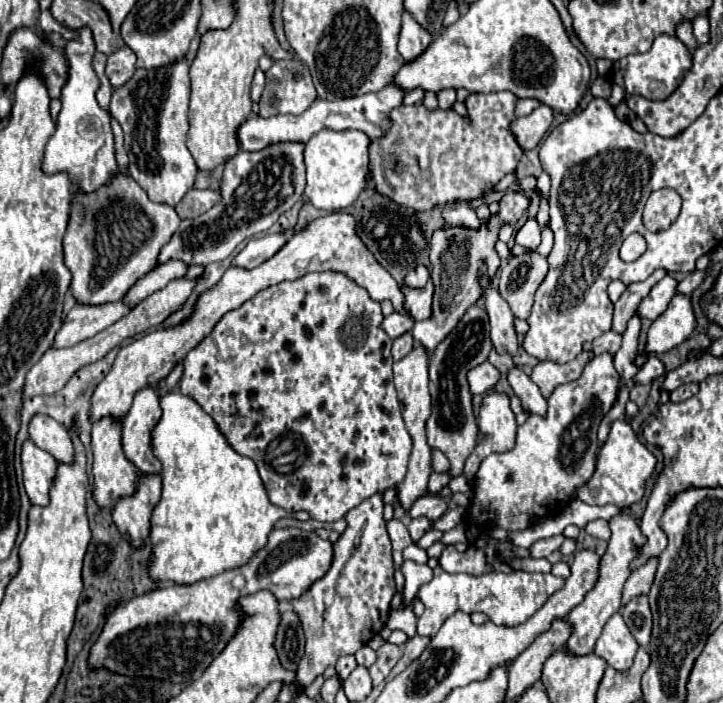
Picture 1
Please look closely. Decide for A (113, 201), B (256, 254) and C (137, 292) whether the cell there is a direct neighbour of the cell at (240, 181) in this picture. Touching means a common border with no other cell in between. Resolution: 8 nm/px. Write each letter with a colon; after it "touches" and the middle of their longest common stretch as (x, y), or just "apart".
A: touches (167, 242)
B: touches (256, 236)
C: touches (176, 260)

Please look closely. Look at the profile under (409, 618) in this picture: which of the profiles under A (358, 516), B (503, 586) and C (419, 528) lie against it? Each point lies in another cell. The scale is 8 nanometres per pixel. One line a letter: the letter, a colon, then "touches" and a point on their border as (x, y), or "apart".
A: touches (388, 617)
B: touches (416, 625)
C: apart

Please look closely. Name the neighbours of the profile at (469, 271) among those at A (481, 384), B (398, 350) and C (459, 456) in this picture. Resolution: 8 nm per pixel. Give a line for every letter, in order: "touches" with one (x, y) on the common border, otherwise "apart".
A: apart
B: touches (413, 338)
C: touches (454, 327)

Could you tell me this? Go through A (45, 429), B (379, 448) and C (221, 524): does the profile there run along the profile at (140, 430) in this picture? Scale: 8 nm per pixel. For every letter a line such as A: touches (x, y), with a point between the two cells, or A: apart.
A: apart
B: touches (182, 374)
C: touches (154, 427)

